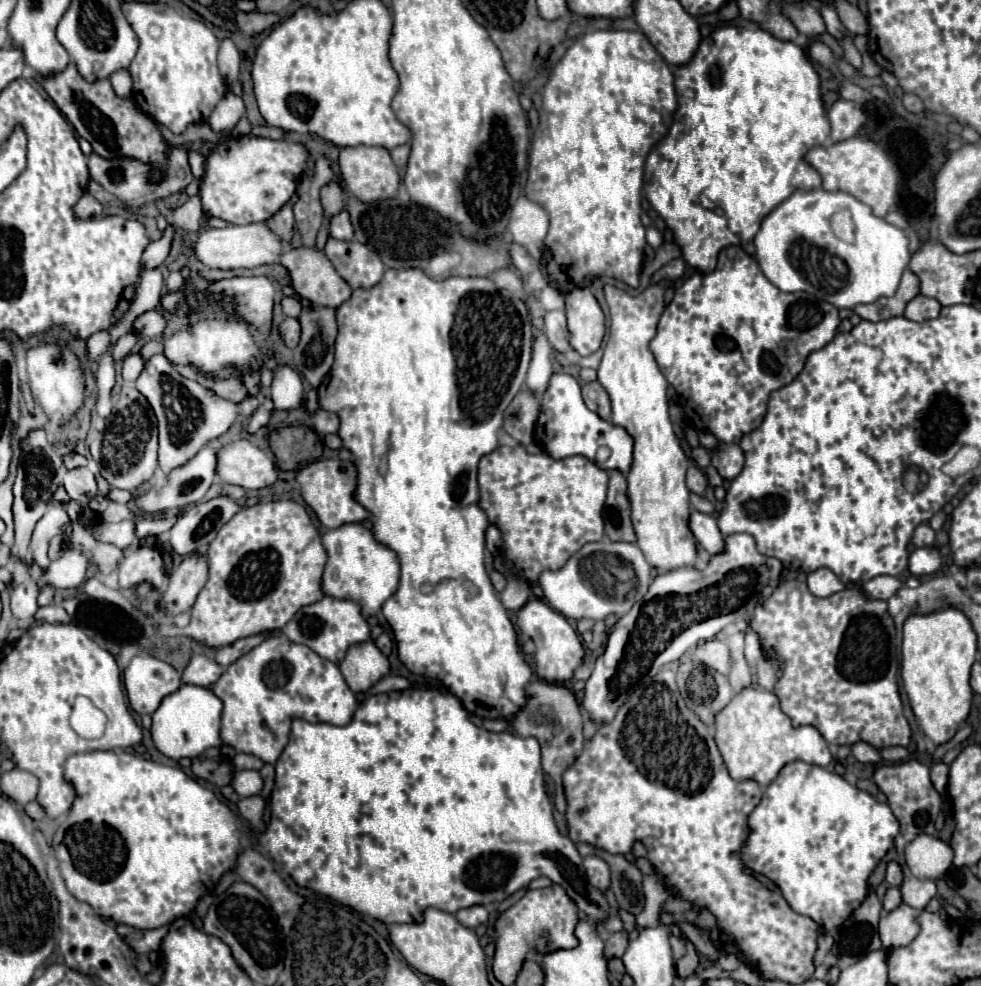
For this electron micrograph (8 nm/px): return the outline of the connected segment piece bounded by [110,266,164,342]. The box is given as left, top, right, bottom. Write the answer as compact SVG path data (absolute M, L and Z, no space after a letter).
M161 266L153 270L144 270L142 272L142 280L136 288L136 296L130 304L130 310L124 314L122 324L118 324L118 328L110 328L112 334L112 342L118 340L120 336L124 336L130 330L130 324L136 316L140 316L146 310L152 310L160 304L160 296L162 296L162 286L164 286L164 278Z

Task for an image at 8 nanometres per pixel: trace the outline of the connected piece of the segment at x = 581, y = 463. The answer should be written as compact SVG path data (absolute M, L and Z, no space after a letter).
M500 446L480 460L478 484L482 510L486 512L488 520L502 530L502 548L506 562L510 562L518 570L518 574L528 582L536 582L540 572L544 572L546 568L560 568L566 562L566 556L578 552L582 544L596 542L602 538L602 506L606 500L608 472L598 468L584 456L554 460L546 452L530 454L524 446Z

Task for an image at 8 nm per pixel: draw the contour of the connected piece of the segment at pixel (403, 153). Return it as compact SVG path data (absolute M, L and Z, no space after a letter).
M408 144L396 146L396 148L390 150L390 154L392 154L394 164L396 164L400 170L404 170L404 168L406 168L406 162L408 162L408 156L410 156L410 146L408 146Z

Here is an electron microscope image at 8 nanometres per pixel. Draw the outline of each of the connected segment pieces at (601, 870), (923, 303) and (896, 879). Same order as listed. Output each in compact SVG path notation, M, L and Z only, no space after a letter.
M586 856L584 868L590 884L594 884L596 888L602 888L602 892L610 886L610 868L600 856Z
M918 294L908 306L906 306L906 312L904 316L908 320L914 320L914 322L924 322L928 318L936 318L940 314L940 302L936 298L930 298L930 296L924 296L924 294Z
M888 862L888 868L886 868L886 882L890 886L900 886L902 884L902 870L896 862Z

